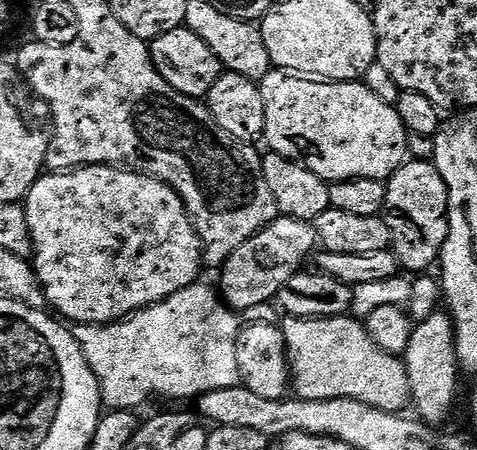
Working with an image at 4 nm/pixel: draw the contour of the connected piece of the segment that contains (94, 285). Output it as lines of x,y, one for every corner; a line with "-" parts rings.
89,164
86,168
42,174
31,186
23,203
27,214
27,226
31,226
33,239
31,263
33,269
37,271
37,280
45,288
48,307
66,321
73,324
114,324
116,320
123,320
135,312
141,312
153,304
171,298
171,294
179,294
179,290
198,283
200,276
197,275
200,274
201,268
203,269
203,249
201,239
193,229
193,217
190,216
176,190
164,184
158,176
148,176
146,172
130,170
124,166

